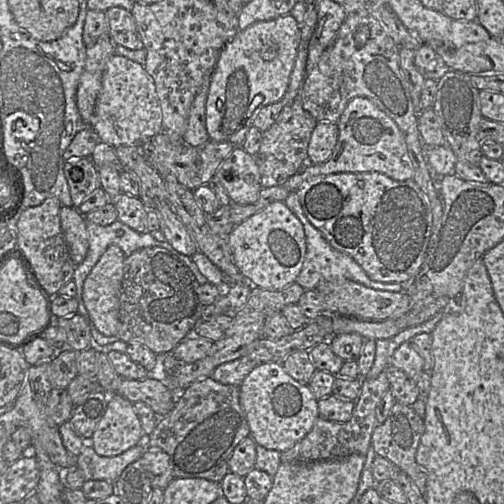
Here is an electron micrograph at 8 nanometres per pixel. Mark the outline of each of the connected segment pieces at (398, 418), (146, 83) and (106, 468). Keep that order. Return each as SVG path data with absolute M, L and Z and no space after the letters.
M396 402L386 420L374 429L371 448L376 455L387 458L400 470L405 472L424 495L426 475L416 462L416 452L423 432L424 421L414 408Z
M113 55L102 76L93 119L89 125L104 142L112 147L140 145L162 131L162 110L153 79L139 63Z
M145 440L120 455L105 457L98 455L93 447L85 444L76 456L76 466L84 480L106 480L114 483L122 471L131 463L138 461L147 449Z

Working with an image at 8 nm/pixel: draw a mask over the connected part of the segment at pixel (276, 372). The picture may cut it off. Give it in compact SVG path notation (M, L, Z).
M277 362L259 363L242 381L239 402L245 414L250 437L256 445L279 452L292 448L312 429L319 417L318 400L307 384L301 384Z

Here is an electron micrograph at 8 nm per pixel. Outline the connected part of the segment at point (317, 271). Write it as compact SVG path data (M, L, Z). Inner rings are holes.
M291 192L284 203L302 223L307 242L307 250L303 267L296 278L295 283L302 286L305 290L314 290L325 282L347 279L374 290L393 293L404 292L404 284L389 284L370 279L362 267L353 258L333 248L325 239L323 234L306 218L296 192Z

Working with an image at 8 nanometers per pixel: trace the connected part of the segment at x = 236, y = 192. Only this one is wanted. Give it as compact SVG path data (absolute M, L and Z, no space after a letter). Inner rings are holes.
M241 147L234 148L214 176L233 204L248 205L258 200L262 189L259 168L254 156Z

